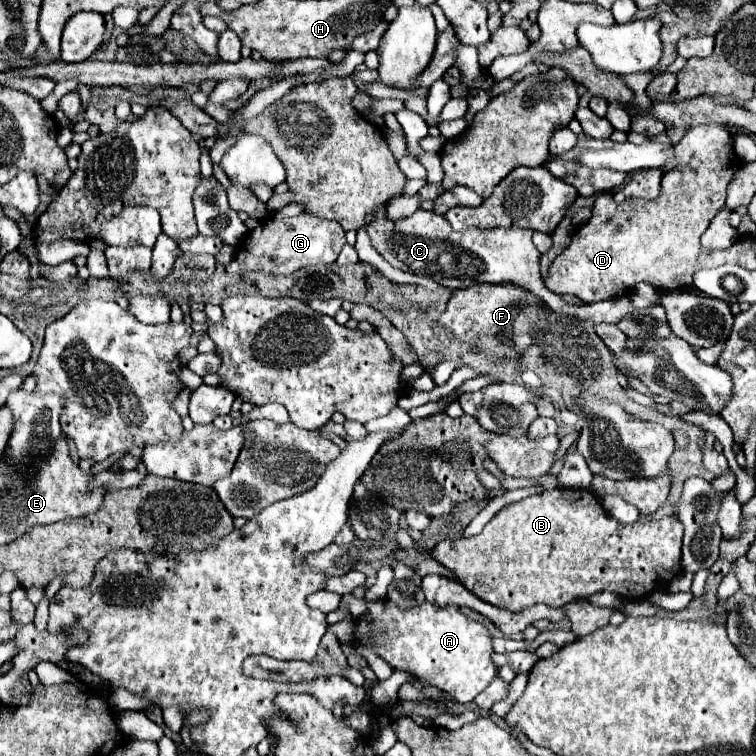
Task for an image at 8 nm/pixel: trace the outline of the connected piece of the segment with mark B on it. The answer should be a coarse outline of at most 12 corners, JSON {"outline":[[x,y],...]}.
{"outline":[[592,492],[504,506],[432,558],[484,602],[646,598],[682,572],[672,516]]}

